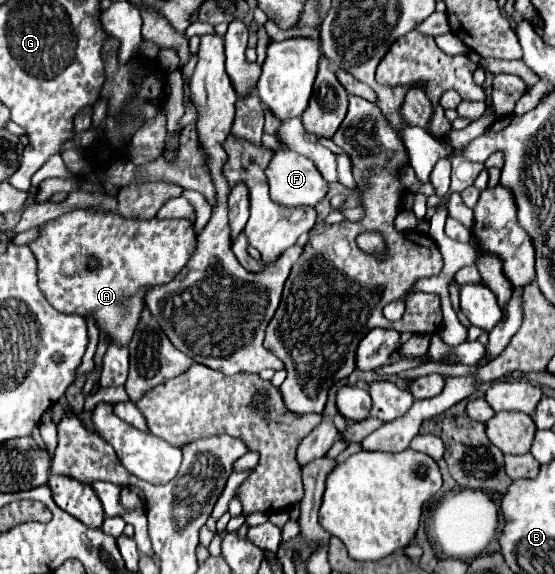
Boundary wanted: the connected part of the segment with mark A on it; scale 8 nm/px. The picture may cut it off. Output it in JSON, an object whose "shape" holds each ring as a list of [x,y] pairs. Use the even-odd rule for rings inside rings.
{"shape":[[[73,210],[61,214],[59,218],[41,226],[41,236],[29,244],[37,260],[39,288],[49,304],[59,312],[69,314],[91,314],[95,324],[109,334],[109,340],[127,346],[131,342],[133,330],[137,326],[139,314],[145,306],[143,296],[147,286],[165,284],[175,278],[175,274],[185,266],[187,258],[195,250],[195,230],[189,220],[123,220],[117,212],[85,212]],[[89,256],[99,258],[99,270],[91,272],[87,268]]]}

